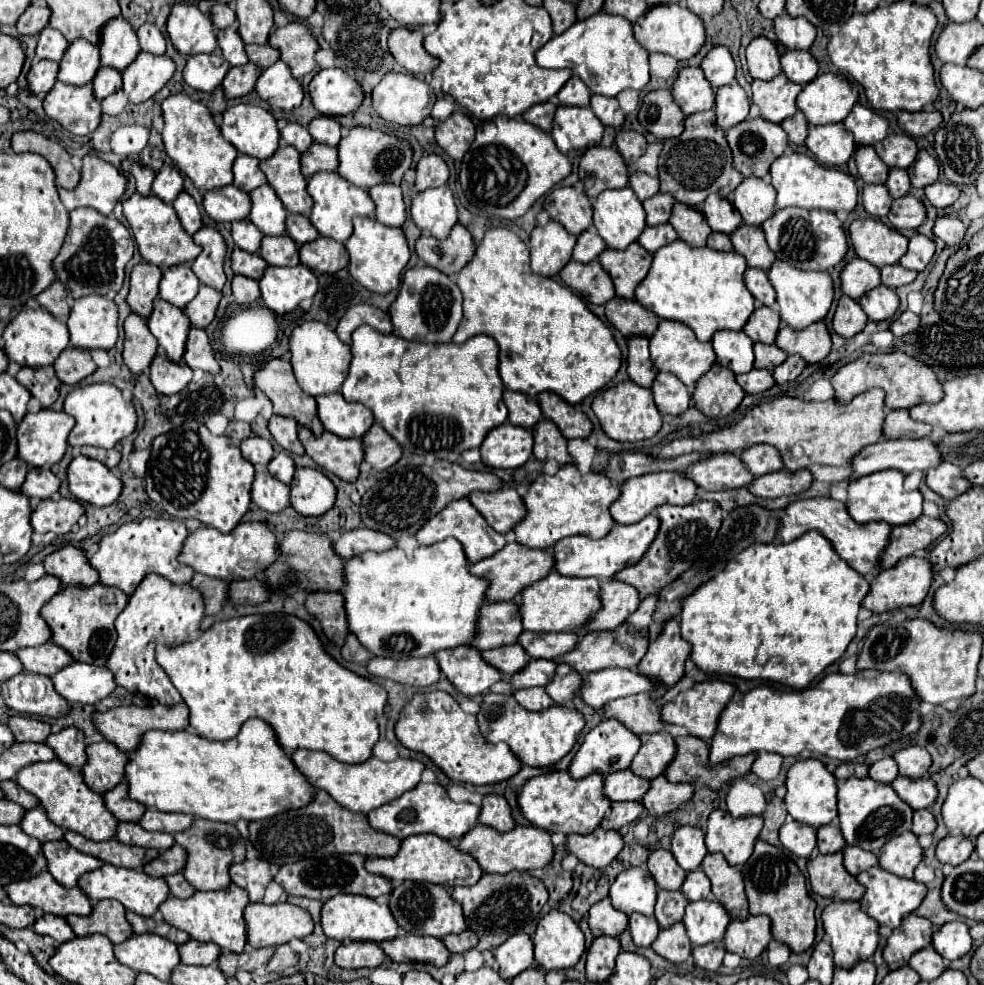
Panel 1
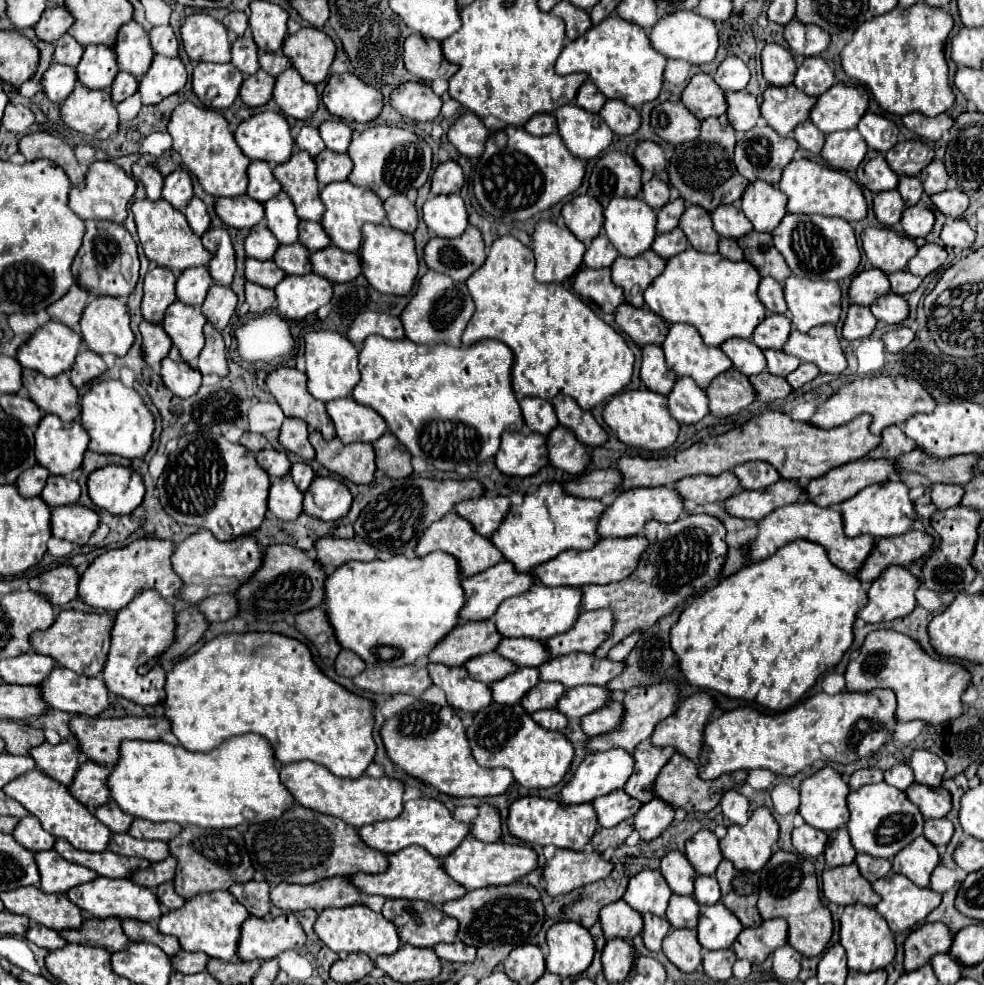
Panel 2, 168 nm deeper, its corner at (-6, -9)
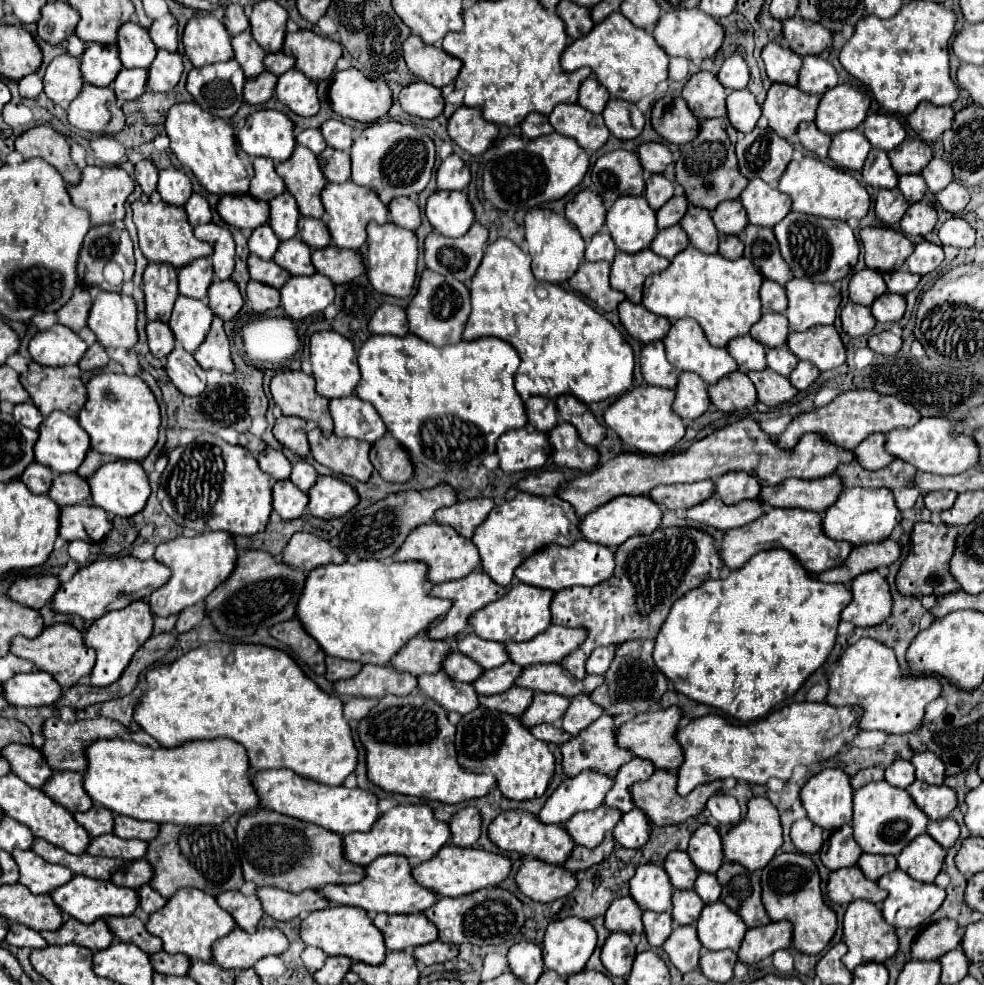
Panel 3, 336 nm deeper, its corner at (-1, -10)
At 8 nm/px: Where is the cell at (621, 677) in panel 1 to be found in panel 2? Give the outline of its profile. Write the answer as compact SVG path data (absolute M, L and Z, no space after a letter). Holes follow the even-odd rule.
M580 685L564 691L564 695L558 699L556 711L560 711L562 715L574 721L574 719L582 719L582 715L588 715L604 707L608 699L612 699L612 695L606 691L606 687Z

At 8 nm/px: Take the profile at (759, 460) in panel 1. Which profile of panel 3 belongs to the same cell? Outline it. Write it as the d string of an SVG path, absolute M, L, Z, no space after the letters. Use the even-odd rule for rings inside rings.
M727 472L715 480L715 492L725 504L735 504L745 498L757 498L761 484L757 476L751 476L747 472Z

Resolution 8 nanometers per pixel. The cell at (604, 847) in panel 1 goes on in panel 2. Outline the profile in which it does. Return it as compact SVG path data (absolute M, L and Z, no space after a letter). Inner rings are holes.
M556 849L554 857L546 861L542 879L546 881L548 895L566 895L578 887L608 877L612 871L610 861L602 861L596 851L566 851Z

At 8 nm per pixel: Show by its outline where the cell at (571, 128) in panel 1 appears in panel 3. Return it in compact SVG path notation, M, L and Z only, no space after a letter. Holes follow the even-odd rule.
M557 104L549 114L555 132L577 140L587 152L597 152L609 138L609 130L601 114L591 114L579 104Z

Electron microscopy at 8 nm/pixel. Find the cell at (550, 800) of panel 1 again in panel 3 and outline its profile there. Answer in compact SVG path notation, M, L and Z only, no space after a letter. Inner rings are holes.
M509 810L501 812L491 824L489 824L489 838L505 852L519 852L525 856L537 856L539 860L545 860L549 864L563 864L573 848L575 842L571 840L571 834L565 830L565 826L559 824L543 824L535 814L525 810Z

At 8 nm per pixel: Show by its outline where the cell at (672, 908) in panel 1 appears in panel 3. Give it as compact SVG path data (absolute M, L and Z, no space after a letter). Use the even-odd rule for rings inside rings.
M675 890L673 892L673 922L675 924L695 924L701 910L703 910L703 900L695 894L695 890Z

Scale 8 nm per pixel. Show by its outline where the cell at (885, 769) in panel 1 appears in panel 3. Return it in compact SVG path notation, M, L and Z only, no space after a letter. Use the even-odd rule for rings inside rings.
M895 760L887 770L885 770L885 780L891 786L897 788L907 788L915 780L915 768L907 760Z

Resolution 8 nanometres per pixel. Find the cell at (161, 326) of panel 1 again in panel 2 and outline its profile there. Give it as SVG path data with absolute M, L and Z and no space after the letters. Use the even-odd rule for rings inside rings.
M174 301L164 317L164 329L170 335L174 347L178 347L184 361L194 361L202 347L204 347L204 333L202 327L206 325L206 319L200 309Z

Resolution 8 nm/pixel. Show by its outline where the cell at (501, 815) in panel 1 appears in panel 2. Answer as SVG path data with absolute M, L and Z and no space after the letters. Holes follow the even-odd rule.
M484 803L478 807L476 819L470 823L470 833L484 841L484 843L494 843L500 841L500 815L498 809Z

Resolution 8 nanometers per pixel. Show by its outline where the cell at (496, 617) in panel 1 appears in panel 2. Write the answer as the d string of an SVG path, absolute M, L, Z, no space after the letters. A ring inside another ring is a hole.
M494 621L462 623L428 653L428 661L460 667L476 655L494 651L500 639L502 635L496 631Z

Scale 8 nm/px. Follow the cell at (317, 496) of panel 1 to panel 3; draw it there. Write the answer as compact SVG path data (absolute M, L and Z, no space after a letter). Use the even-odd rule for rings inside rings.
M319 476L307 494L309 512L323 520L343 516L359 502L357 492L347 482L333 476Z

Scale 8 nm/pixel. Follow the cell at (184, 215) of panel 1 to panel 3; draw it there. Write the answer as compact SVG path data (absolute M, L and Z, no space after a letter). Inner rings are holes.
M193 194L187 204L185 204L185 212L189 216L189 224L191 226L199 226L199 224L207 224L211 222L211 210L207 200L201 194Z

